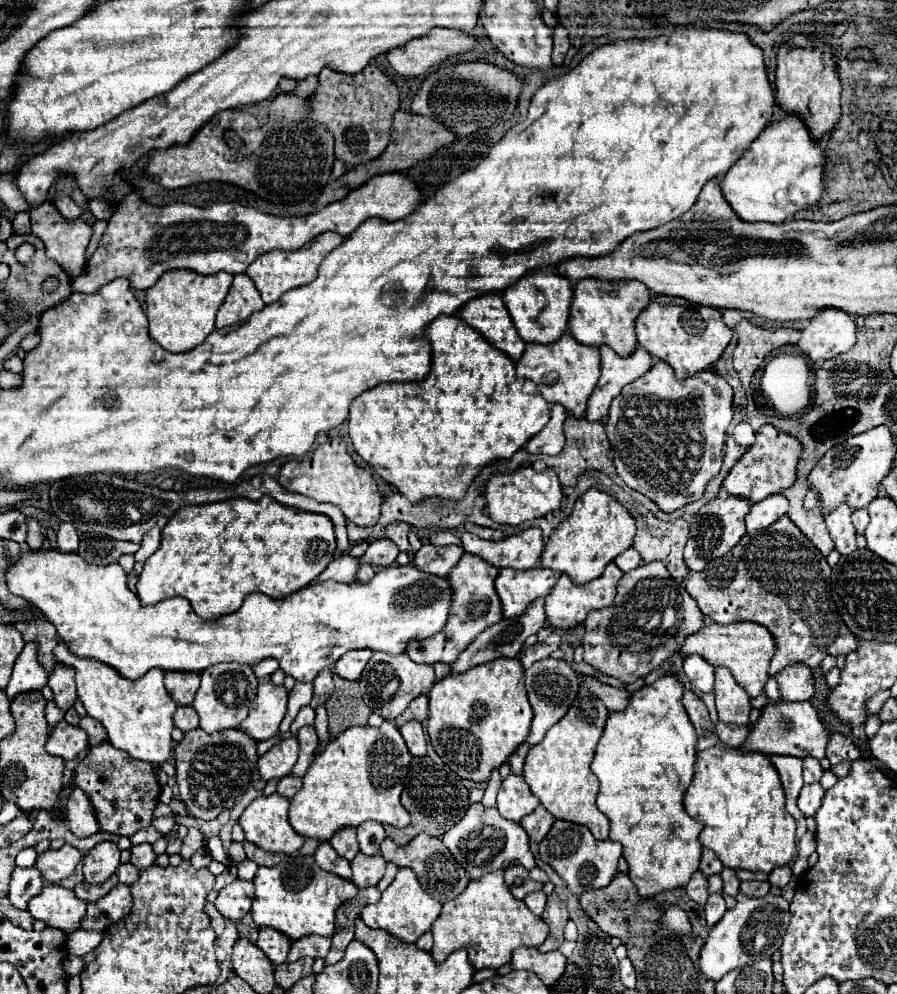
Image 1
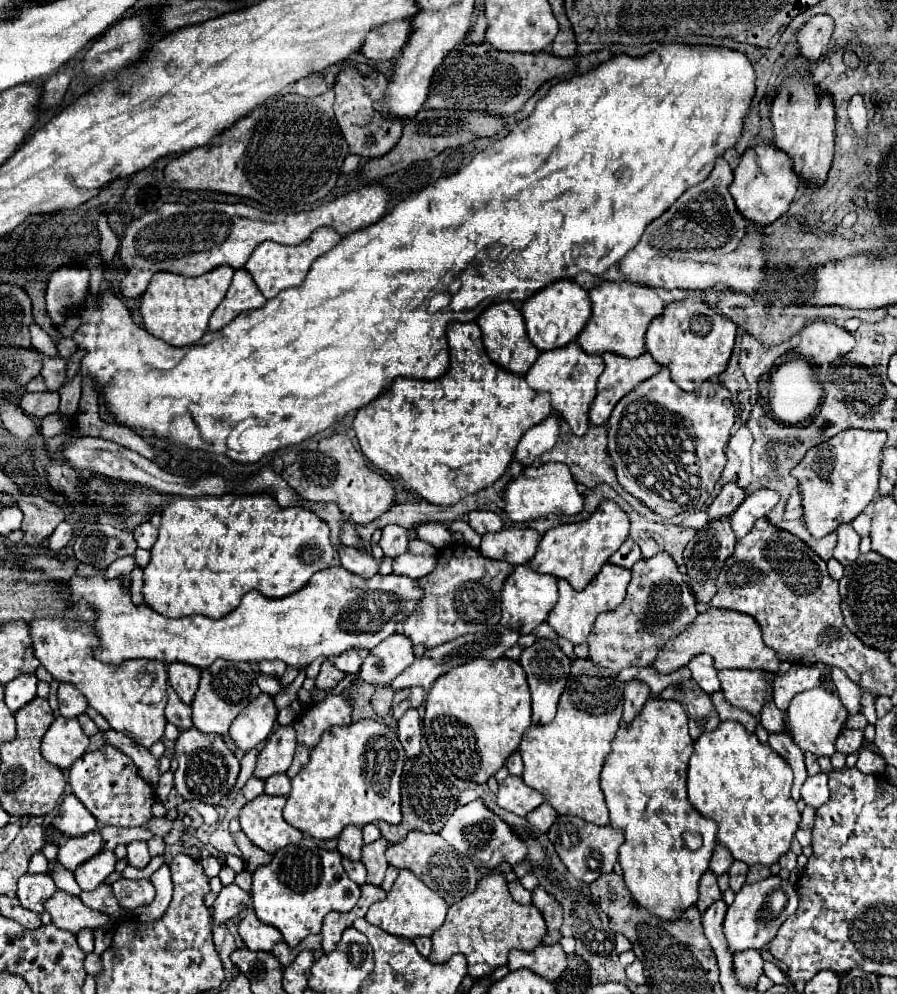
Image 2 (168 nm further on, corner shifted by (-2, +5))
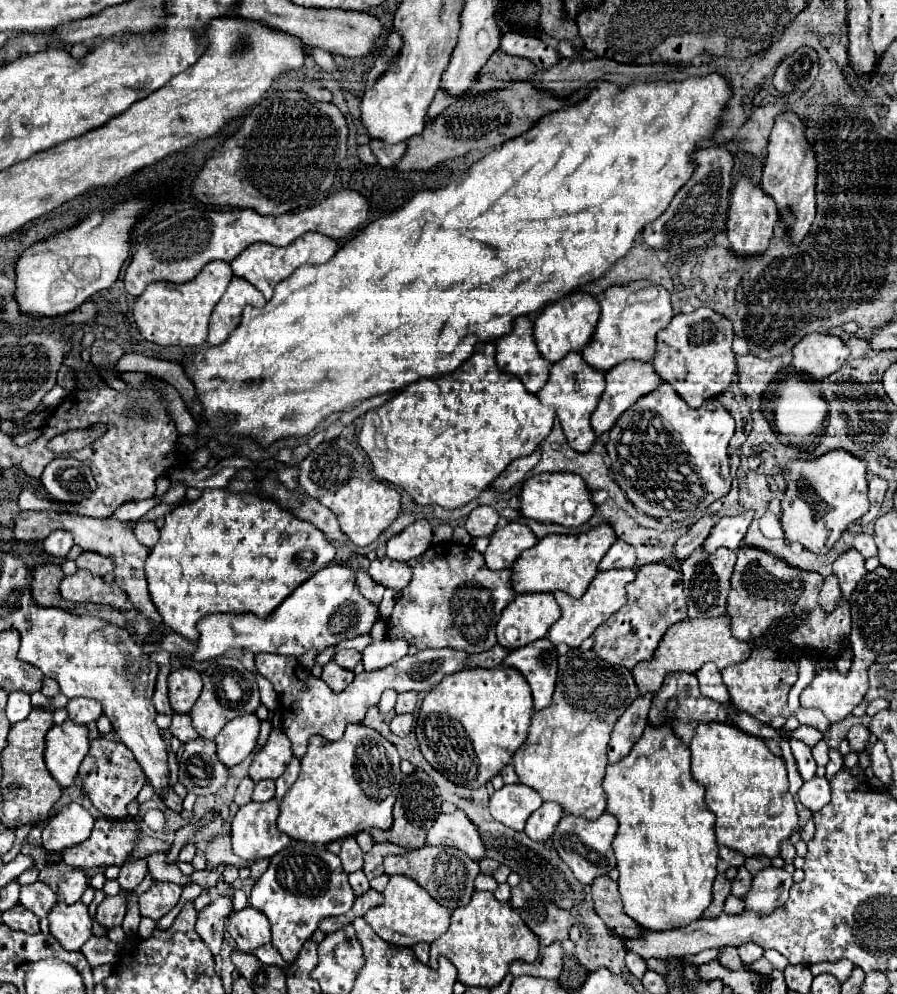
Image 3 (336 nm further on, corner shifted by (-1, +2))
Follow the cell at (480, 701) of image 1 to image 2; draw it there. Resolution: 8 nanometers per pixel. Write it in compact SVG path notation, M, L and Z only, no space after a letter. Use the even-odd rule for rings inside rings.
M474 659L472 663L464 663L454 671L442 675L426 697L426 713L424 713L424 735L432 755L444 763L458 779L486 783L504 763L506 759L518 749L524 731L530 727L532 717L532 701L530 689L526 683L524 669L518 661L512 659Z

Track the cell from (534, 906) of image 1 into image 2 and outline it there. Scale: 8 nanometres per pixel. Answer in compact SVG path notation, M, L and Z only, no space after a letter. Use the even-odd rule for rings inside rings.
M512 881L512 883L508 883L508 891L510 891L510 895L512 895L512 899L516 899L518 903L522 903L522 905L530 905L532 903L532 897L530 897L530 891L526 891L518 881Z

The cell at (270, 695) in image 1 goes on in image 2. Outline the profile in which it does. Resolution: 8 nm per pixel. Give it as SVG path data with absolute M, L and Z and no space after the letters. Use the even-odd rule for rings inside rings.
M260 693L230 725L230 739L242 753L248 753L262 743L276 723L276 707L270 695Z

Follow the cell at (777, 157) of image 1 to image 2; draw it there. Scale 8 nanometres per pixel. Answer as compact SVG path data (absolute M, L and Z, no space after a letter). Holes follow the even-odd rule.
M758 143L756 147L746 149L730 185L730 195L744 219L758 223L758 227L766 227L788 211L788 205L798 189L798 177L794 177L788 163L788 155L782 155L782 151L778 151L772 143Z

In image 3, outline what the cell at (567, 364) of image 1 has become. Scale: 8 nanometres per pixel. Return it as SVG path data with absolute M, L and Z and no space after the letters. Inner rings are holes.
M569 352L561 362L553 364L545 386L537 392L537 398L541 402L555 408L557 418L563 426L565 438L567 438L569 446L577 452L587 452L597 438L589 424L589 416L595 410L603 390L605 390L605 374L601 374L599 370L593 370L587 362L583 362L579 352Z

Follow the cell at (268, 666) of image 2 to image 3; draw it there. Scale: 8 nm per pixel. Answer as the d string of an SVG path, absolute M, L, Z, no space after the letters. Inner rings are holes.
M453 648L421 650L415 656L405 656L387 668L357 674L355 680L345 688L345 692L339 692L339 694L329 690L329 686L323 680L313 678L309 670L301 668L297 660L289 656L255 654L255 668L261 676L265 676L273 684L275 692L279 694L283 732L289 736L293 744L293 756L303 758L303 754L307 752L309 736L319 734L327 740L339 740L347 724L357 724L365 718L367 708L379 702L383 690L393 688L395 692L407 692L407 690L427 692L429 688L437 686L443 680L443 676L469 668L471 656L473 654L469 652L453 650Z

